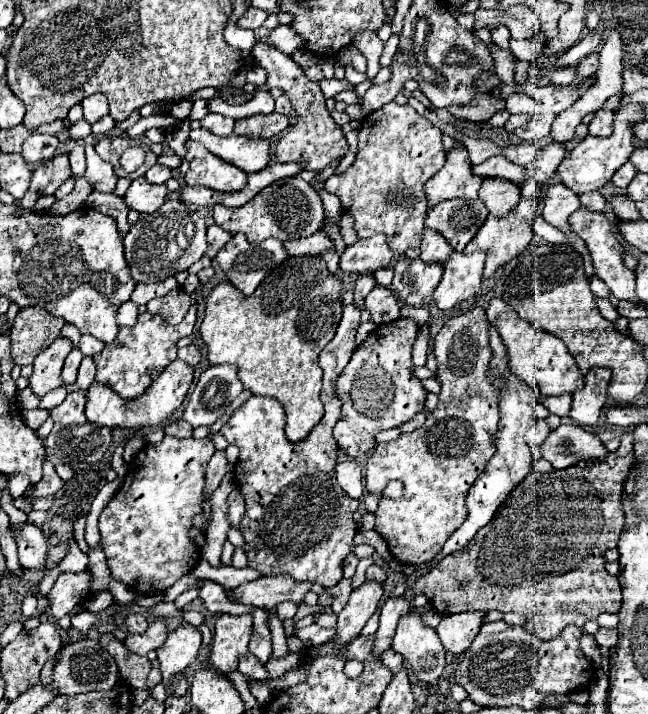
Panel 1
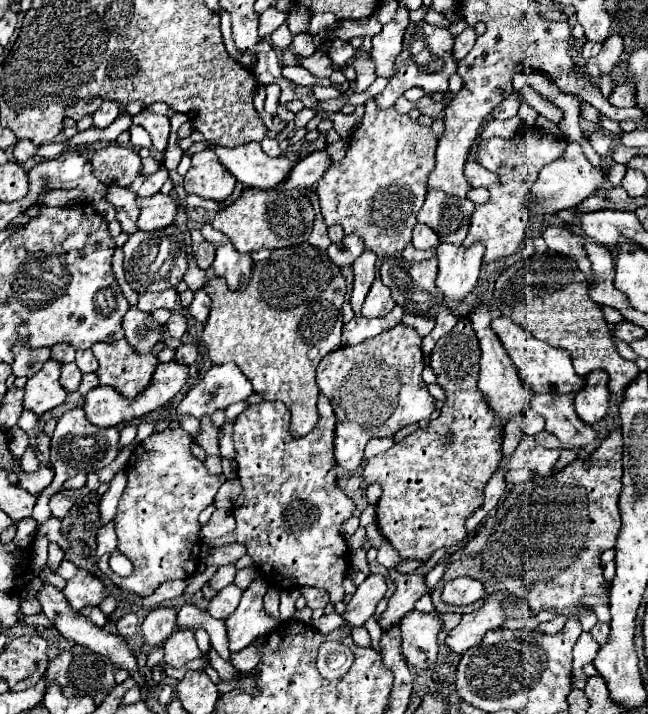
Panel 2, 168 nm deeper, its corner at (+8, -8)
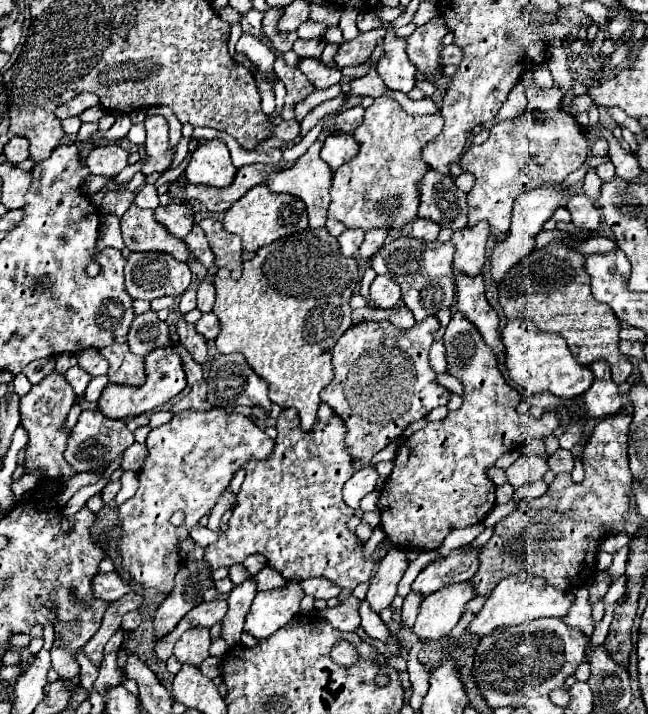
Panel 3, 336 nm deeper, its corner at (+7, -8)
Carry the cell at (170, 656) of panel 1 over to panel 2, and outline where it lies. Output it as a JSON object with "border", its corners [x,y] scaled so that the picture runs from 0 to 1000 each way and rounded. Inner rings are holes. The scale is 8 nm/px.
{"border":[[[299,882],[269,885],[253,902],[253,913],[256,913],[253,930],[265,933],[265,936],[281,936],[293,924],[312,919],[312,913],[306,910],[302,894],[299,894]]]}

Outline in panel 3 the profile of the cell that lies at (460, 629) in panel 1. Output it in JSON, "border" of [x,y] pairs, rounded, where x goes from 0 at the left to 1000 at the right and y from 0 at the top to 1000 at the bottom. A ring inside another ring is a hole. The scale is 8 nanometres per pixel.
{"border":[[[807,801],[804,810],[789,807],[767,818],[767,824],[758,829],[758,835],[752,838],[742,857],[733,860],[730,871],[721,877],[718,885],[745,894],[745,891],[758,891],[767,880],[776,880],[776,877],[798,877],[798,874],[810,874],[810,871],[819,871],[819,868],[829,868],[838,863],[866,866],[875,860],[884,840],[887,840],[884,829],[860,829],[841,812],[832,812],[829,807]]]}

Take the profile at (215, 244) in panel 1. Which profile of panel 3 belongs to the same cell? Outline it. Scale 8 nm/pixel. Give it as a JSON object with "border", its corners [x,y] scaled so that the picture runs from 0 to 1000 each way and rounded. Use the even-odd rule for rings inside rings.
{"border":[[[301,314],[298,322],[292,325],[292,331],[285,333],[285,342],[292,345],[295,356],[298,356],[316,375],[326,375],[326,373],[329,373],[329,353],[326,353],[326,347],[323,347],[323,342],[319,342],[319,333],[316,333],[313,322],[310,322],[304,314]]]}

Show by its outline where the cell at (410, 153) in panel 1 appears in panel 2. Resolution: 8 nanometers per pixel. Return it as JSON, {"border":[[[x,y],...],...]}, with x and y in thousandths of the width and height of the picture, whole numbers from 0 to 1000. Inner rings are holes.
{"border":[[[568,137],[562,148],[562,162],[549,185],[540,190],[534,218],[509,232],[500,249],[488,258],[494,275],[494,291],[503,317],[525,314],[534,328],[552,328],[565,347],[580,353],[586,361],[608,359],[633,342],[636,319],[642,314],[642,300],[648,297],[657,269],[660,244],[670,238],[670,213],[676,193],[648,171],[636,168],[630,160],[614,160],[608,151],[586,154],[577,137]]]}

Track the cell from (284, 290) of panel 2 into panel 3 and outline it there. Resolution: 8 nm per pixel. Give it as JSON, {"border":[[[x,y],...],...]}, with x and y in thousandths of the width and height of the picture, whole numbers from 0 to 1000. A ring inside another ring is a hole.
{"border":[[[502,319],[458,325],[446,333],[427,336],[415,345],[397,350],[394,361],[378,367],[375,387],[360,392],[350,375],[341,375],[332,389],[332,426],[329,437],[338,445],[341,465],[332,473],[332,485],[341,496],[369,493],[378,499],[381,510],[406,529],[415,541],[418,563],[434,571],[458,571],[465,585],[465,602],[477,605],[489,585],[489,569],[495,563],[492,549],[514,529],[511,490],[520,476],[542,459],[542,429],[539,417],[551,395],[551,367],[548,361],[526,359],[520,336],[508,331]]]}

